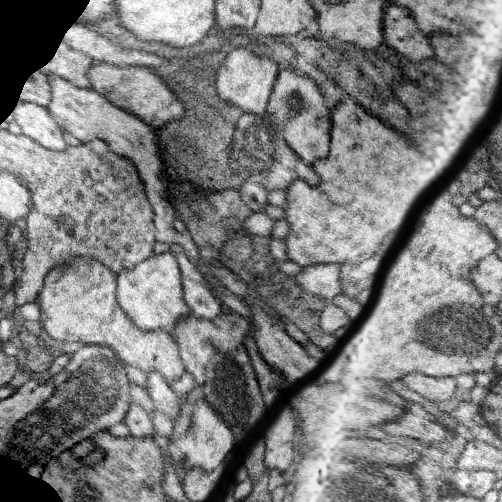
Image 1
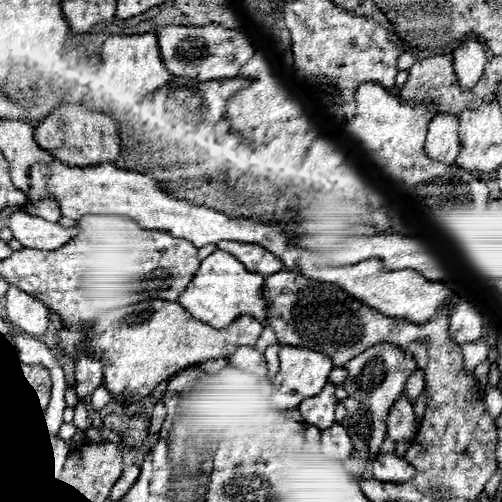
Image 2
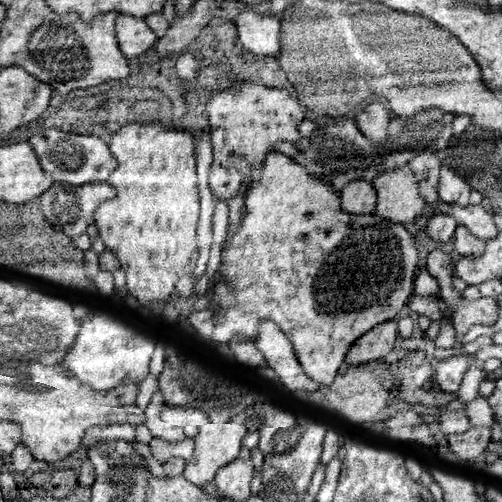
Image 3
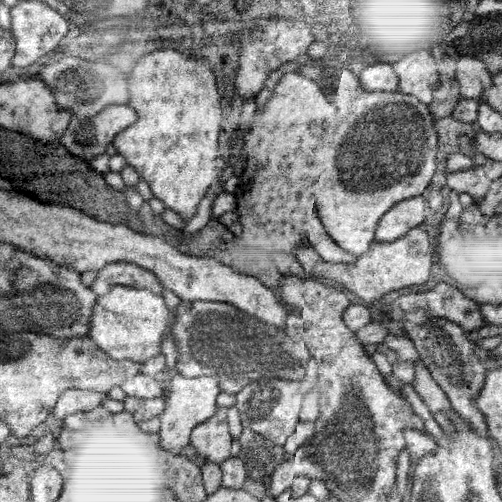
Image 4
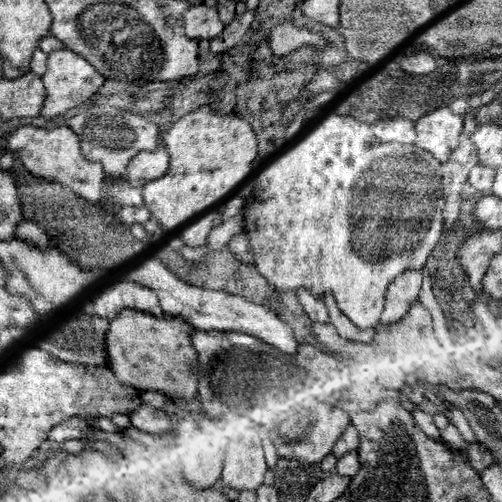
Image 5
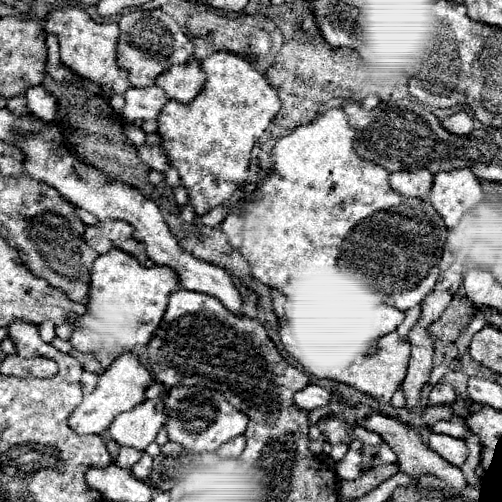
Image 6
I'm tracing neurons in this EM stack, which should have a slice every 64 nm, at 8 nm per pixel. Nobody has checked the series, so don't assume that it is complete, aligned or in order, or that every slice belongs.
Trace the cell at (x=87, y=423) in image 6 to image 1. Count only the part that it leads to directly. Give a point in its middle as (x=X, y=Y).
(x=210, y=440)

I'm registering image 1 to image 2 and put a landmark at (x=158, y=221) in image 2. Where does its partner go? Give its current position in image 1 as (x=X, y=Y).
(x=148, y=194)

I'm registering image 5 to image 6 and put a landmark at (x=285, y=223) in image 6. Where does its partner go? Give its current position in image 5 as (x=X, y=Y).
(x=285, y=217)

